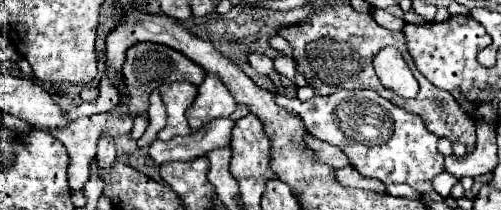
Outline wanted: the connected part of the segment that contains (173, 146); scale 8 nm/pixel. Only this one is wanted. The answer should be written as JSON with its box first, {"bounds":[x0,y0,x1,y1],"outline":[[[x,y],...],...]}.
{"bounds":[148,118,234,164],"outline":[[[218,118],[218,120],[212,120],[206,128],[202,128],[196,134],[176,136],[176,138],[172,138],[168,142],[154,140],[150,144],[148,156],[156,164],[178,162],[178,160],[188,162],[188,160],[200,158],[206,152],[210,152],[212,148],[228,146],[230,136],[232,136],[232,126],[234,126],[234,122],[230,118]]]}

